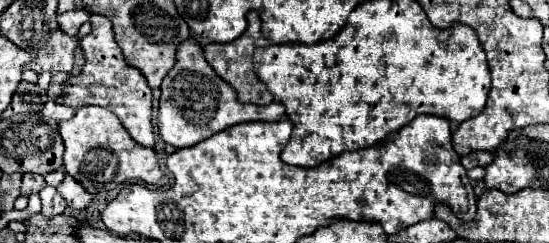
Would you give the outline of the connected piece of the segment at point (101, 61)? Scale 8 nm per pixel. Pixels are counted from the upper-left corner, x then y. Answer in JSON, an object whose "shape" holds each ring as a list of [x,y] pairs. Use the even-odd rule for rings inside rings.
{"shape":[[[92,16],[90,18],[92,30],[80,40],[80,46],[84,50],[84,66],[78,76],[70,76],[68,84],[64,86],[64,104],[72,108],[82,108],[88,104],[98,104],[114,112],[128,134],[142,146],[154,146],[154,134],[152,134],[152,92],[146,84],[146,78],[142,72],[130,68],[126,60],[122,60],[122,50],[118,48],[112,32],[112,24],[106,16]]]}

